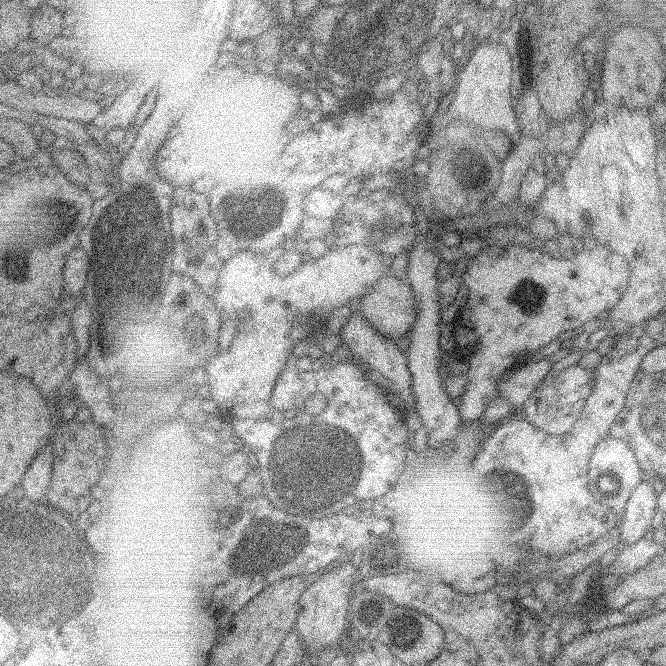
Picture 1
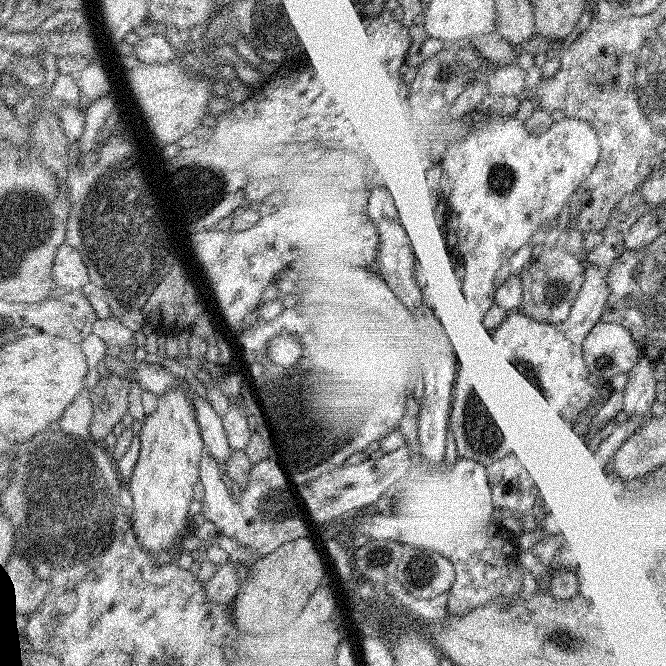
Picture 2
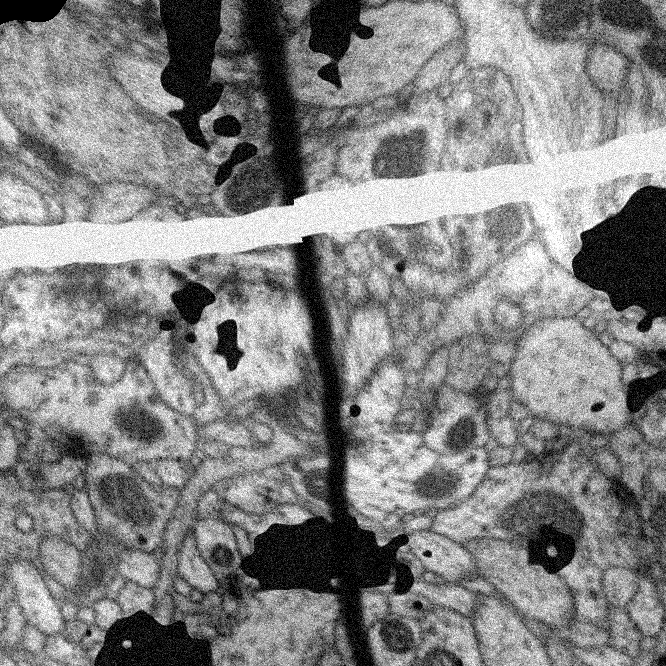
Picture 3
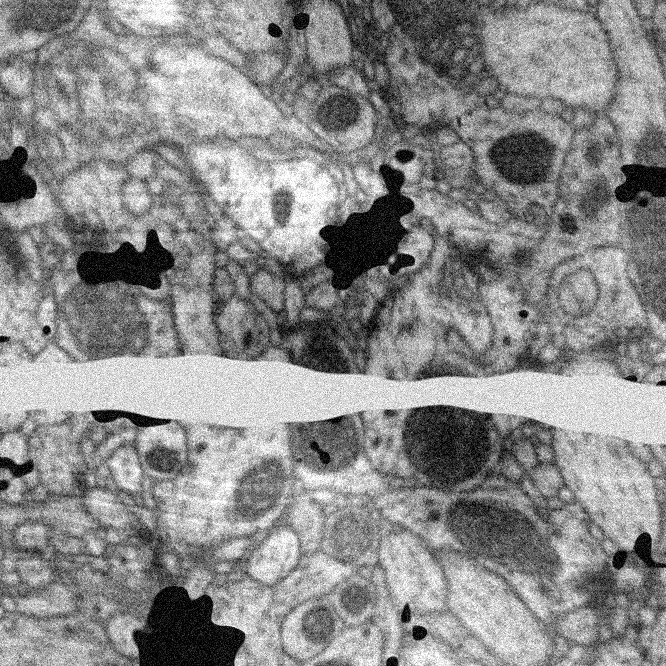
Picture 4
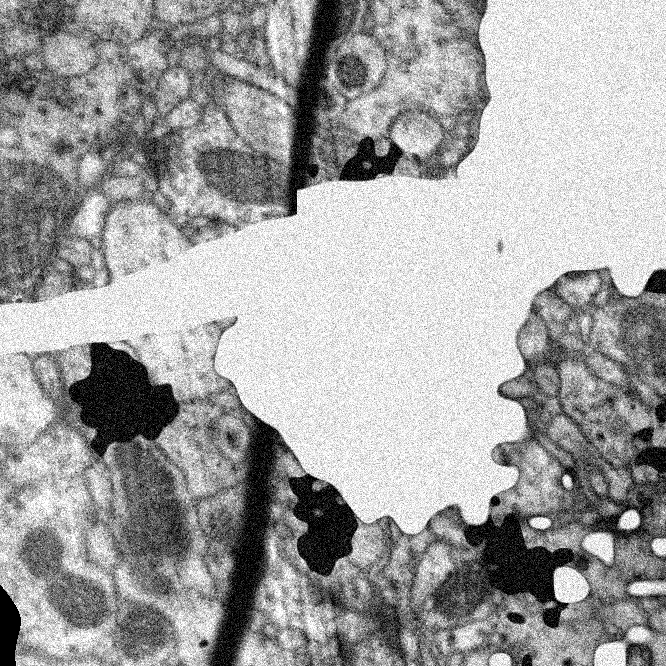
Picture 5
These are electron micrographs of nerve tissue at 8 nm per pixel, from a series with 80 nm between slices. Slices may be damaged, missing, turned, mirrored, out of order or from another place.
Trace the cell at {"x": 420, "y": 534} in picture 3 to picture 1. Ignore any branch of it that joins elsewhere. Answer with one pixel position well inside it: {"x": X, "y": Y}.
{"x": 324, "y": 612}

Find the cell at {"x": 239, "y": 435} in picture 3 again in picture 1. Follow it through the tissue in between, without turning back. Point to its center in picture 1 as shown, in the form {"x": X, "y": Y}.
{"x": 523, "y": 384}

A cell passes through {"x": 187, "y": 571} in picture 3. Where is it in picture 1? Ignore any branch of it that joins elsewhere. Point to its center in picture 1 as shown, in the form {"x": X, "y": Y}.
{"x": 640, "y": 510}

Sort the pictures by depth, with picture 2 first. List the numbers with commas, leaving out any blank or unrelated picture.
2, 1, 4, 5, 3

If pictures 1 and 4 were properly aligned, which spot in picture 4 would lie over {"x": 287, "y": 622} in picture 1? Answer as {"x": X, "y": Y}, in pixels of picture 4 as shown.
{"x": 464, "y": 611}

